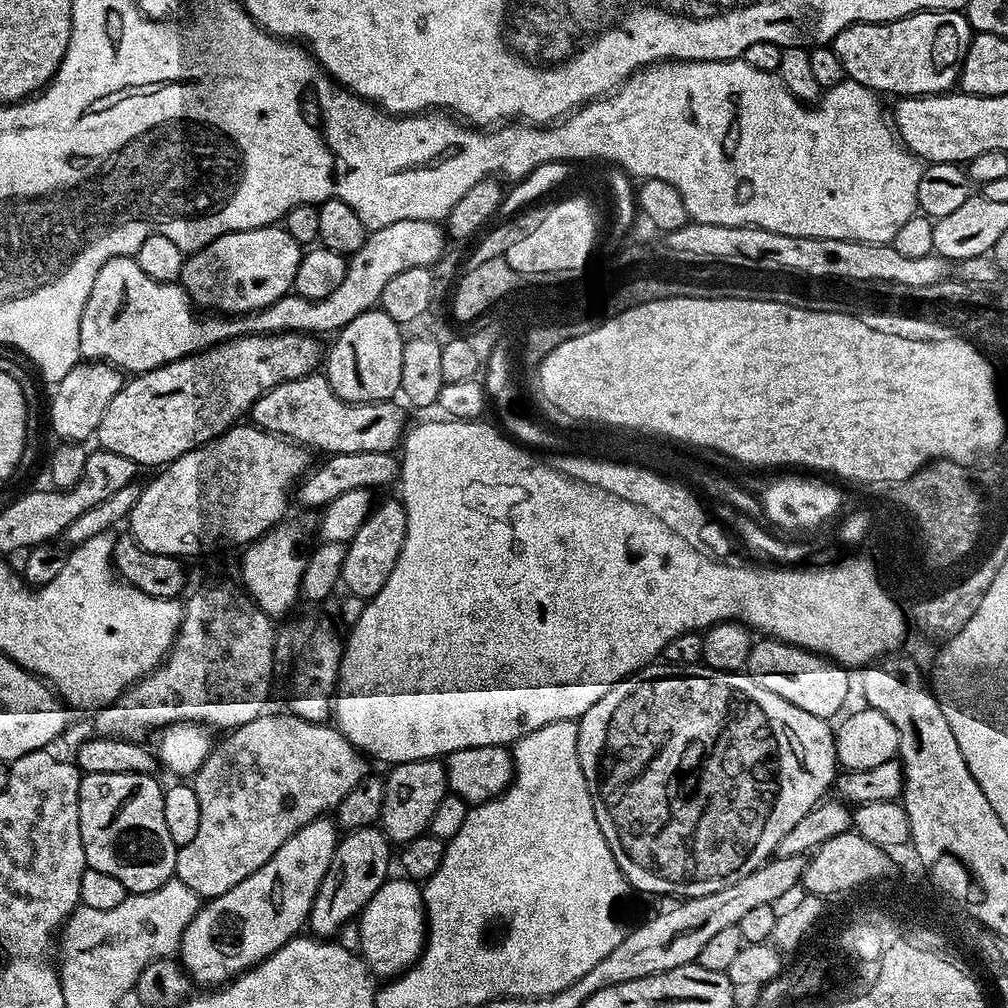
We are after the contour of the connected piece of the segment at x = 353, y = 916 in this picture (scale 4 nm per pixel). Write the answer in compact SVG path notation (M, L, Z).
M379 827L353 828L345 831L337 839L330 870L326 870L322 878L322 886L318 886L318 894L314 898L308 915L307 931L317 938L332 938L339 933L341 928L351 925L364 911L374 893L383 886L385 880L389 879L388 867L391 866L392 860L394 864L394 852L392 856L392 851L394 851L393 845Z

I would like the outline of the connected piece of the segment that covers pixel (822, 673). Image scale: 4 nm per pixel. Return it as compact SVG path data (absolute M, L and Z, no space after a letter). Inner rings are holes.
M757 639L748 655L746 675L758 682L762 690L770 690L770 694L786 698L786 702L806 710L806 714L832 718L848 700L849 669L840 667L824 656L817 656L815 652L783 644L781 640Z

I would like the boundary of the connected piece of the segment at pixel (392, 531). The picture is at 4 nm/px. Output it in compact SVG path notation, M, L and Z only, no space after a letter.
M396 498L384 500L381 504L379 501L346 545L348 553L340 571L343 587L348 587L352 591L349 593L361 601L371 600L378 590L382 590L382 586L386 586L386 578L390 578L390 570L394 570L394 562L398 562L398 554L402 554L405 542L406 510L403 503Z

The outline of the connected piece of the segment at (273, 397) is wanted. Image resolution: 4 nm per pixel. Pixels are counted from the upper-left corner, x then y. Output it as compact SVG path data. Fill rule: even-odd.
M313 374L303 376L290 382L282 382L274 386L258 402L254 402L250 413L251 423L256 427L275 432L277 436L285 436L287 440L295 440L296 443L304 445L309 450L324 452L323 454L363 454L366 450L375 452L395 453L401 447L406 431L404 424L404 412L392 400L379 400L378 402L358 402L357 404L347 404L330 386L327 375Z

